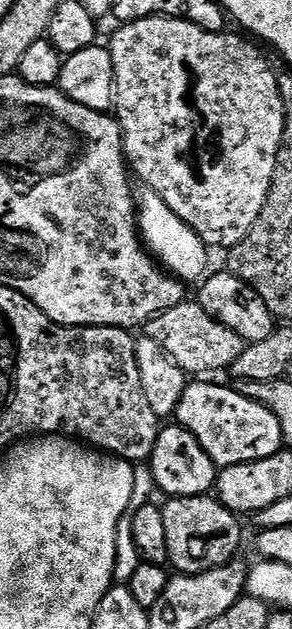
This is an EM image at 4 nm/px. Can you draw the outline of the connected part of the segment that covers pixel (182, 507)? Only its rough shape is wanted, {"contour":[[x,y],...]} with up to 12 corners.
{"contour":[[214,496],[167,497],[169,565],[203,574],[235,561],[239,515]]}

